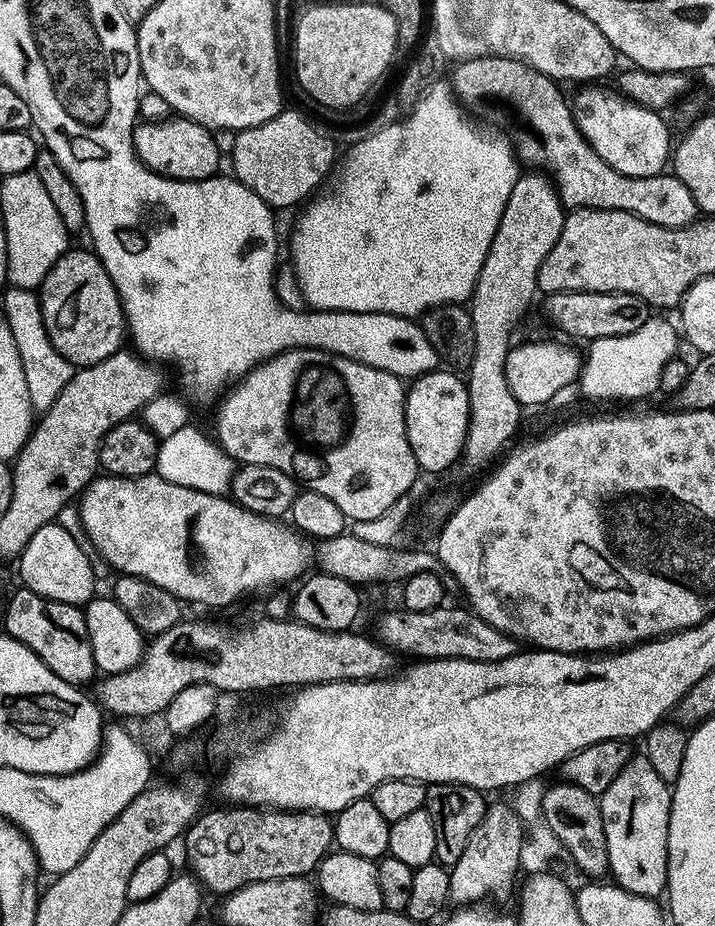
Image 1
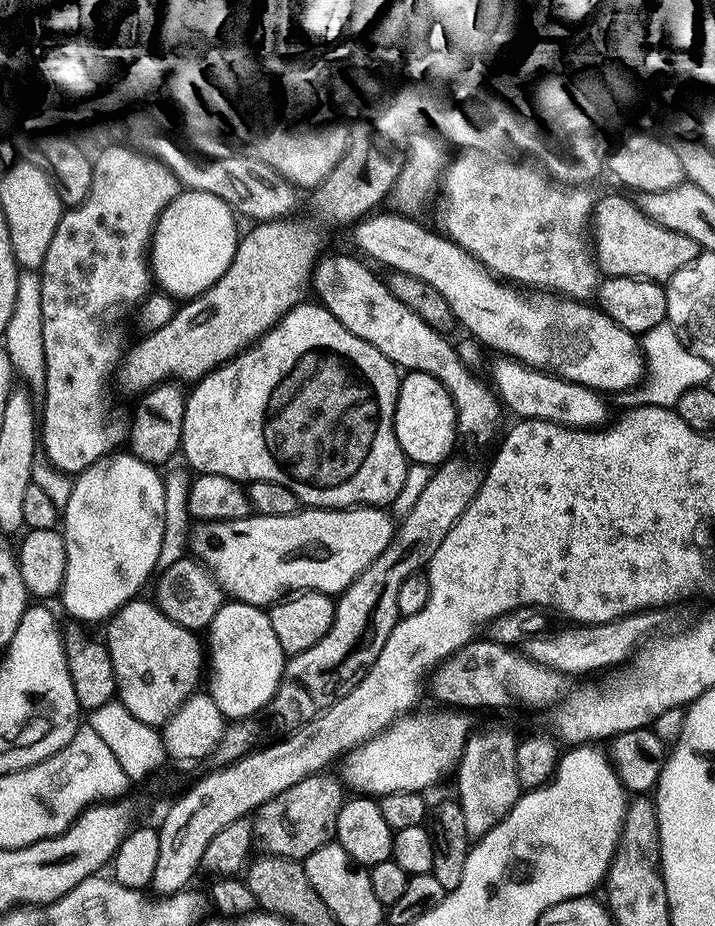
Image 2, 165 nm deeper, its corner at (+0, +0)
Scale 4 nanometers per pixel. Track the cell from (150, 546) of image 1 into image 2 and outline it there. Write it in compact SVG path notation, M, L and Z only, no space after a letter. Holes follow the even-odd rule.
M361 506L358 508L314 508L305 507L292 516L262 516L253 514L243 516L237 520L214 520L211 522L200 522L191 529L190 532L190 552L195 559L207 568L208 572L215 580L220 583L221 588L233 601L255 604L259 606L271 606L287 597L289 594L299 593L301 590L306 592L327 592L329 594L339 594L348 588L378 558L392 541L394 531L394 520L383 507L380 506Z

